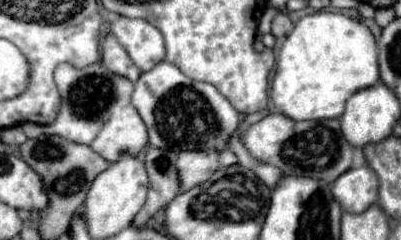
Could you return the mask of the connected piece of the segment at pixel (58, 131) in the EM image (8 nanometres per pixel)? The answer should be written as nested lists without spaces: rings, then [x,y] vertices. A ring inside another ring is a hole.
[[[93,63],[85,69],[77,69],[73,65],[59,65],[55,71],[55,83],[61,93],[59,115],[53,123],[39,127],[39,133],[59,135],[63,139],[85,143],[93,151],[101,153],[109,163],[117,161],[121,153],[129,153],[137,157],[149,143],[145,123],[141,121],[137,109],[131,105],[133,81],[127,77],[117,77],[109,73],[101,63]]]

